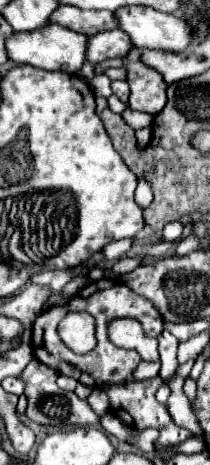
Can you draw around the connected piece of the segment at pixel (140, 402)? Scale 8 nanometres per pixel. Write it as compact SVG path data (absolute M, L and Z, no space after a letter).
M156 376L156 378L150 378L150 380L142 380L142 382L128 382L126 386L122 386L122 384L108 384L108 388L104 388L104 390L106 390L108 398L110 398L110 410L122 422L126 422L126 424L130 424L134 428L140 428L140 430L142 428L156 428L160 432L160 444L178 444L178 442L190 438L190 432L180 428L180 426L176 426L172 422L166 406L160 404L154 398L154 394L156 394L160 384L162 384L162 378Z

